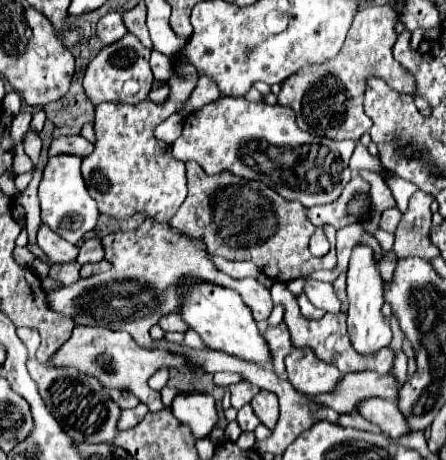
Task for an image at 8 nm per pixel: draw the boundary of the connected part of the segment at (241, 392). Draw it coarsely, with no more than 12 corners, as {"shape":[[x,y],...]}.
{"shape":[[240,381],[230,387],[232,407],[248,405],[260,389]]}

